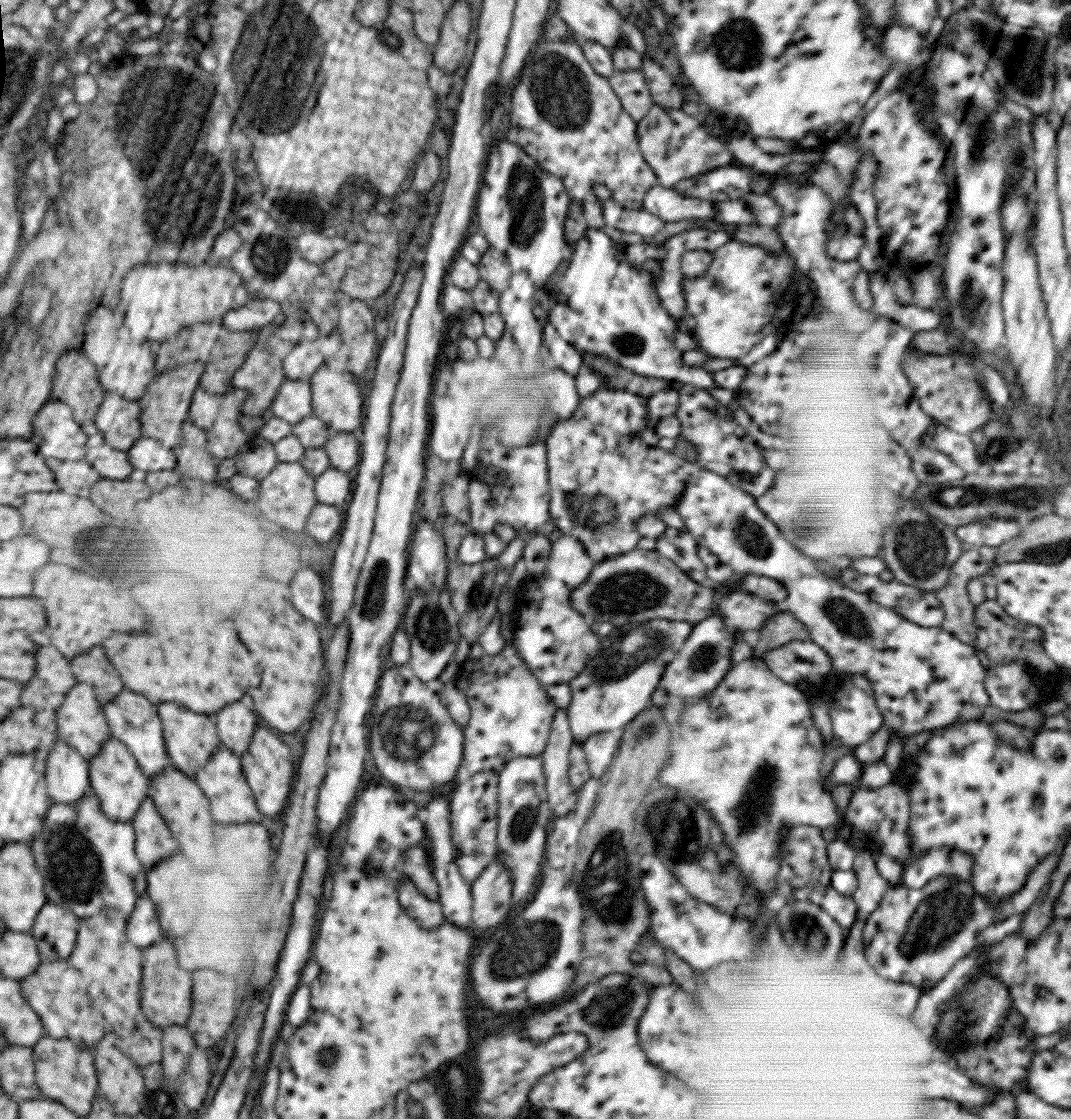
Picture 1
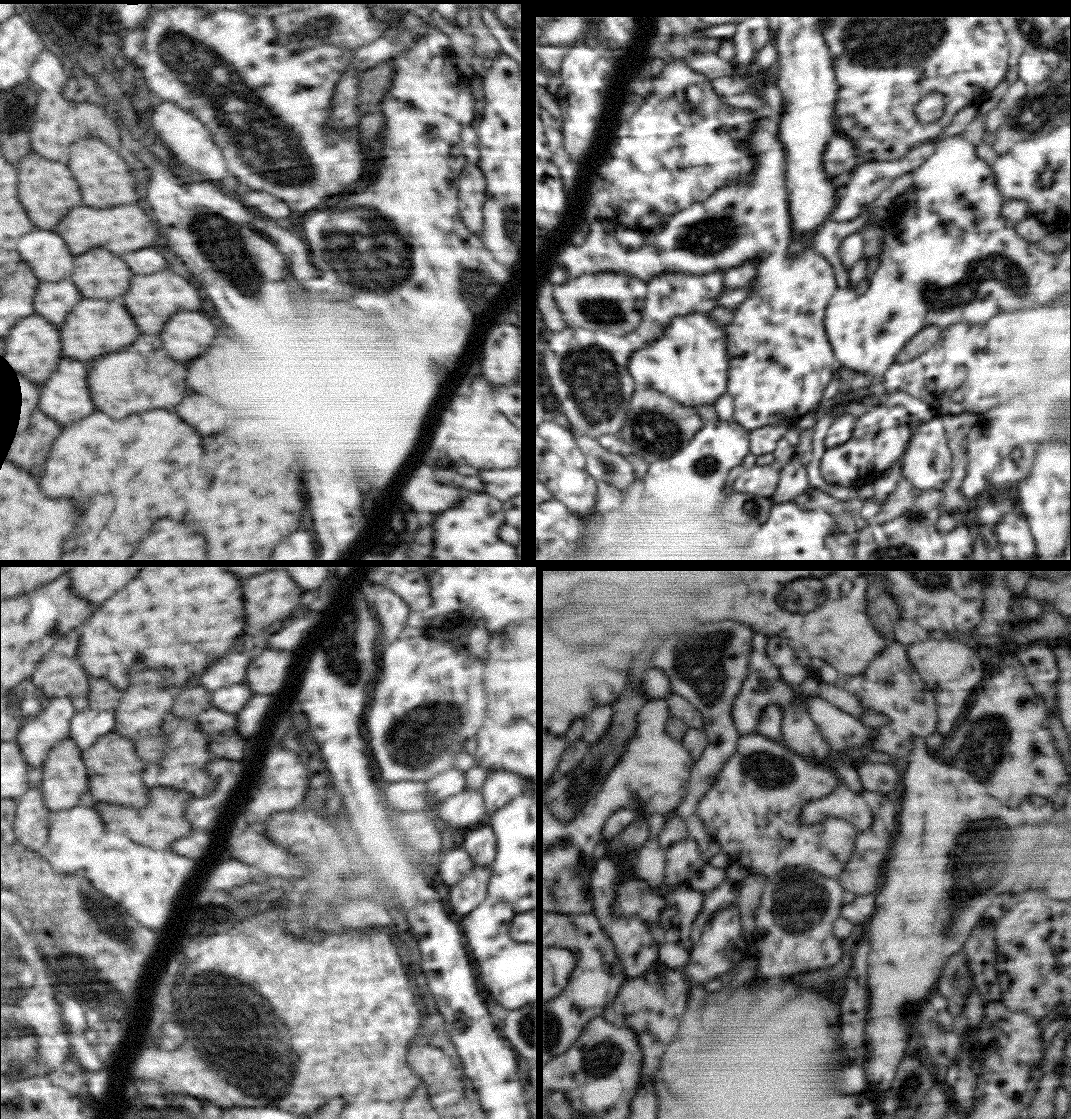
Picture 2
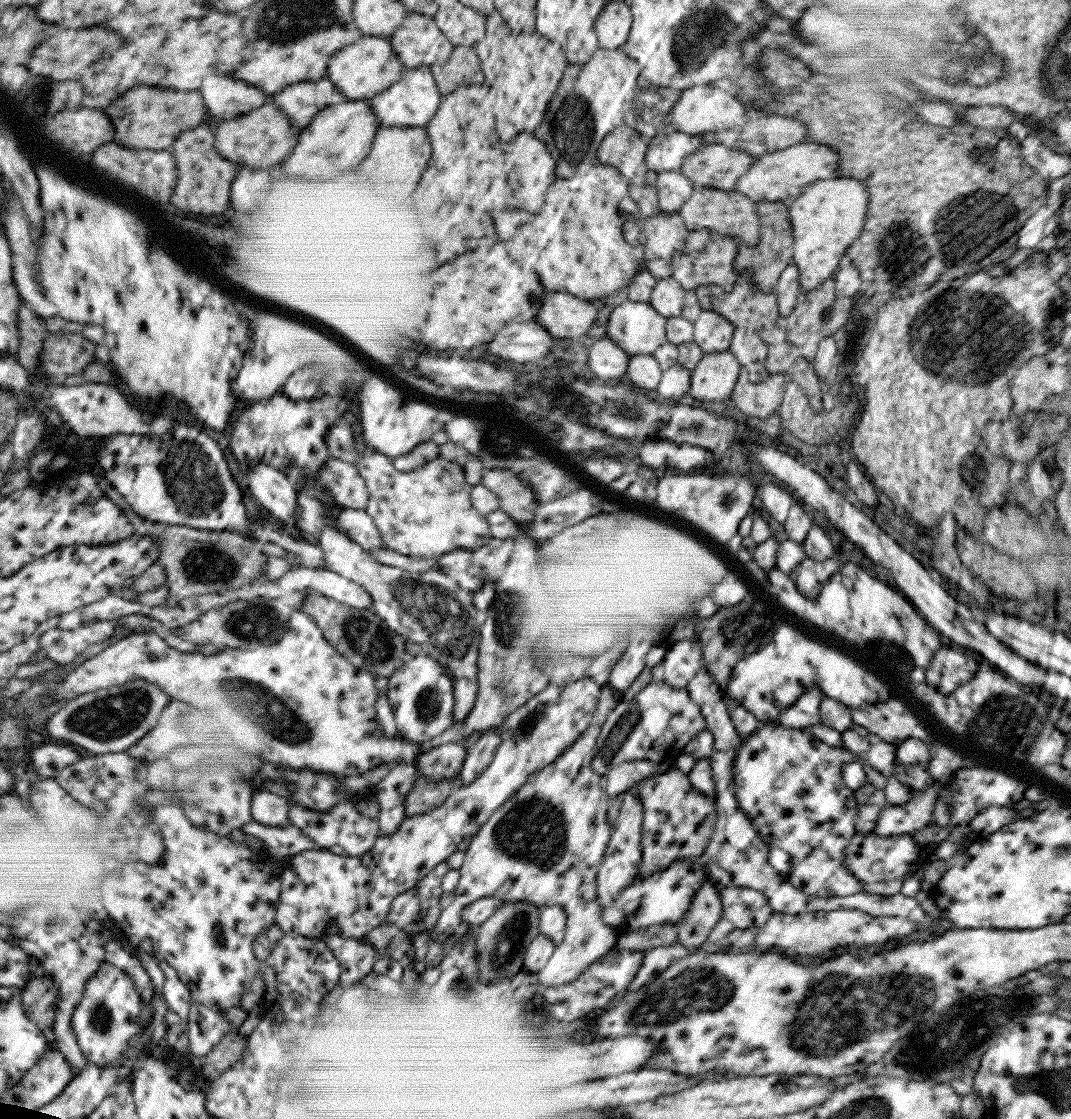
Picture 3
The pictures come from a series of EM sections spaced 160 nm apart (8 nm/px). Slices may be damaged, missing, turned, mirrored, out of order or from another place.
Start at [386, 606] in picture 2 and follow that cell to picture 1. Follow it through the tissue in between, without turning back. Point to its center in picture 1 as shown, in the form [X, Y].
[427, 557]

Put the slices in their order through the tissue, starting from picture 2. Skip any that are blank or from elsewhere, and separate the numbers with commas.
2, 3, 1

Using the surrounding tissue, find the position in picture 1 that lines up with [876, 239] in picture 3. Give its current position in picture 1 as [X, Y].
[176, 221]

